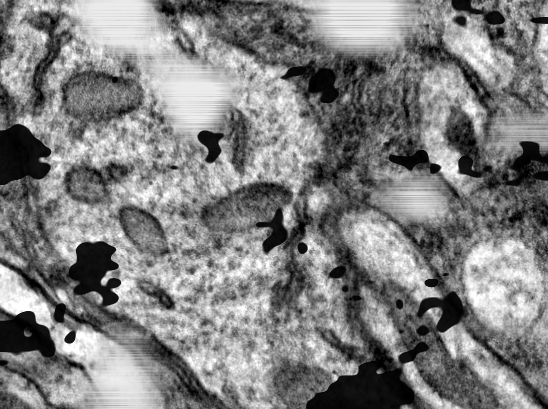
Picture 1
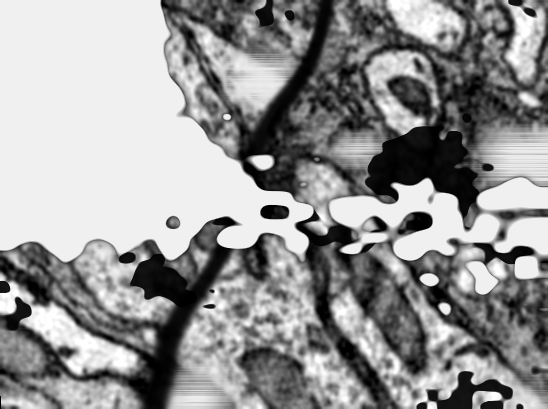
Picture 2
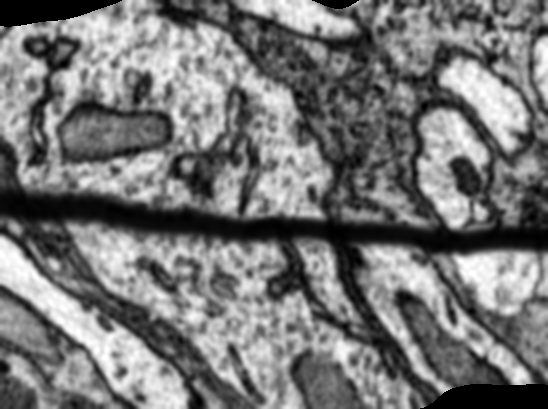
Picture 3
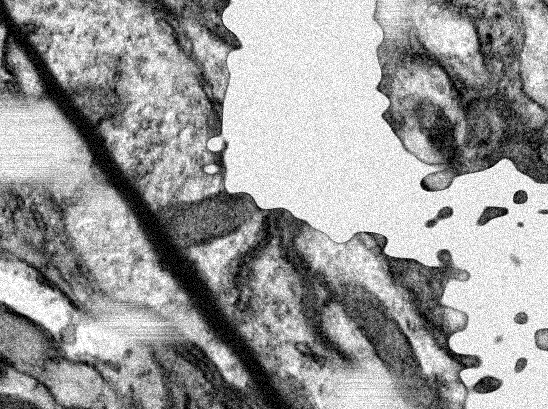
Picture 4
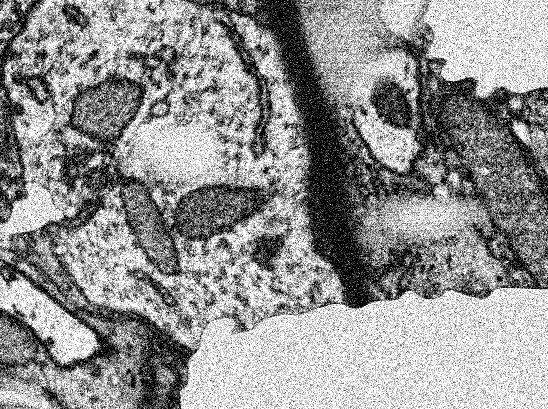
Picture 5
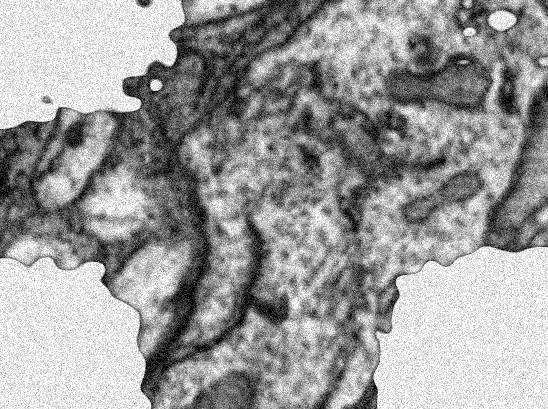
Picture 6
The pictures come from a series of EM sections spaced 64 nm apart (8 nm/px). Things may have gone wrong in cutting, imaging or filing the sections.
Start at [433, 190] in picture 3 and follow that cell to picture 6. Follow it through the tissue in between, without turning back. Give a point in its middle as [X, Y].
[86, 126]

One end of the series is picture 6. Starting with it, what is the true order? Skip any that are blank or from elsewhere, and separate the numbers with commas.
6, 3, 1, 4, 2, 5

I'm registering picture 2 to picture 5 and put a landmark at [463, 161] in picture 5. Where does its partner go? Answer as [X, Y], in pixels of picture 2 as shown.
[468, 137]

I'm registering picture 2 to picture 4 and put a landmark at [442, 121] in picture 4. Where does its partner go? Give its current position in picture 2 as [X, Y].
[428, 100]

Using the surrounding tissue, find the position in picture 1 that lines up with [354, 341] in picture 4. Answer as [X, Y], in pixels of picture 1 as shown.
[381, 329]

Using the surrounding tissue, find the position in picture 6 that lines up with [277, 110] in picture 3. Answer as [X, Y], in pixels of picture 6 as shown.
[272, 83]

